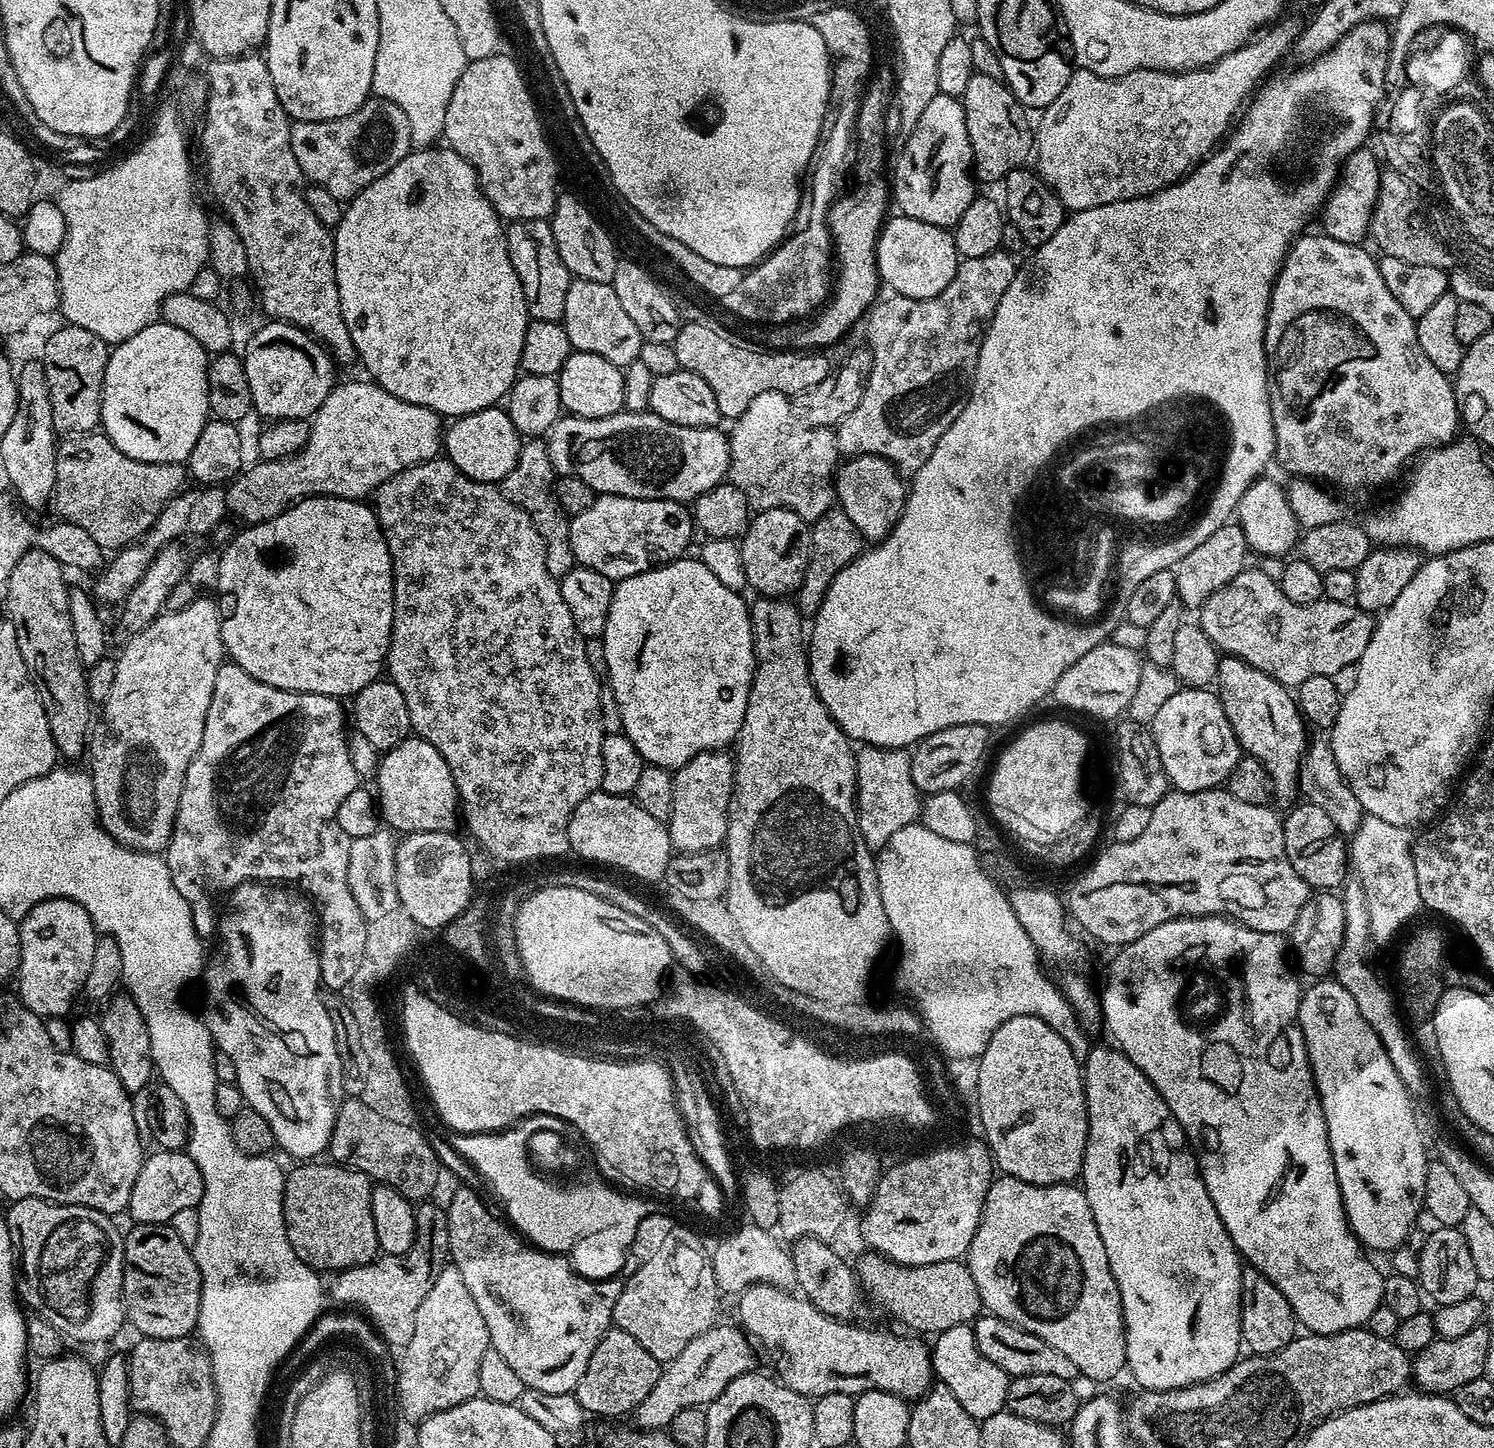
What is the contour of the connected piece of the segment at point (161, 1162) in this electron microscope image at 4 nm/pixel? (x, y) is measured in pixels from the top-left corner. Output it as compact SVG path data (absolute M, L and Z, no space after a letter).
M156 1150L153 1153L145 1159L142 1170L138 1170L138 1182L134 1182L126 1209L136 1224L167 1224L178 1210L196 1208L204 1193L202 1174L187 1151Z

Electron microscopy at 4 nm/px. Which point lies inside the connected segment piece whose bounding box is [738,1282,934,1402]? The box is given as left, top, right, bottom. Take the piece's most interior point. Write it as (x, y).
(819, 1354)

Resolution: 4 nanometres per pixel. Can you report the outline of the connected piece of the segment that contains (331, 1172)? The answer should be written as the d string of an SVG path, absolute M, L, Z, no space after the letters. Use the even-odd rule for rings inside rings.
M320 1162L297 1163L296 1169L284 1177L284 1221L294 1254L324 1274L335 1274L345 1268L369 1264L380 1252L378 1233L374 1230L374 1210L370 1206L374 1181L357 1168L335 1162L316 1163Z

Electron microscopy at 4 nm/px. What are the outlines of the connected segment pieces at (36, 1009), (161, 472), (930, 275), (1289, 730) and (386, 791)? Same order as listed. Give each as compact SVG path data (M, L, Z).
M43 900L19 921L20 980L19 999L28 1005L35 1016L67 1017L71 1000L83 993L86 976L94 963L98 933L90 914L73 900Z
M99 431L90 432L87 434L72 434L67 438L59 441L56 449L56 495L54 497L54 508L61 512L59 514L65 521L80 526L94 538L96 543L100 544L102 549L119 550L124 548L127 544L134 543L135 540L147 534L150 526L158 518L158 514L166 506L166 502L171 500L173 496L177 495L185 487L186 468L184 464L159 464L158 462L138 462L134 458L130 458L126 454L122 454L122 450L118 450L118 446L114 446L114 442L110 442L110 438L101 434Z
M903 214L894 216L885 219L876 247L881 281L887 287L889 284L895 295L915 300L942 294L942 290L950 286L950 278L954 278L956 267L962 259L956 250L955 235L947 228L930 226L930 222L918 222Z
M1227 654L1221 655L1214 688L1222 702L1222 710L1226 710L1226 718L1230 718L1230 726L1241 749L1262 762L1270 774L1275 799L1295 801L1300 786L1300 763L1304 761L1304 749L1310 743L1310 736L1304 733L1306 721L1300 714L1293 693L1270 678L1270 674L1262 674L1262 670Z
M415 734L381 755L375 784L374 792L383 823L397 833L452 832L458 824L460 798L456 795L454 774L450 774L446 758L442 758L430 742Z

